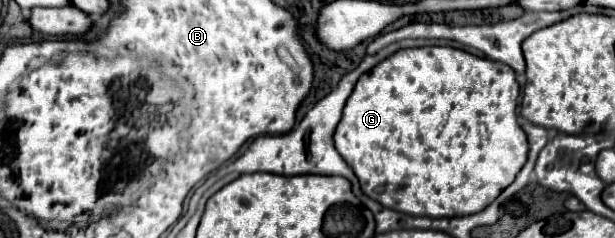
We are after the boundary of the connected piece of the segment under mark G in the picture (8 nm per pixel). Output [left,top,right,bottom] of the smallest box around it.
[335,47,529,217]

